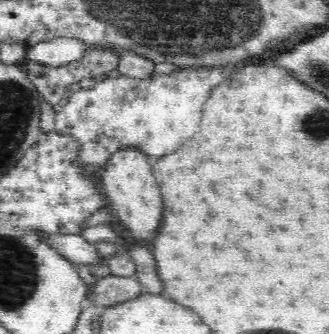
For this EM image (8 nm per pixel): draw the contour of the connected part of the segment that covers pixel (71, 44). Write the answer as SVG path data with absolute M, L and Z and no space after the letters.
M54 38L41 41L25 49L24 62L62 68L74 61L81 60L86 53L85 45L80 40L70 38Z

